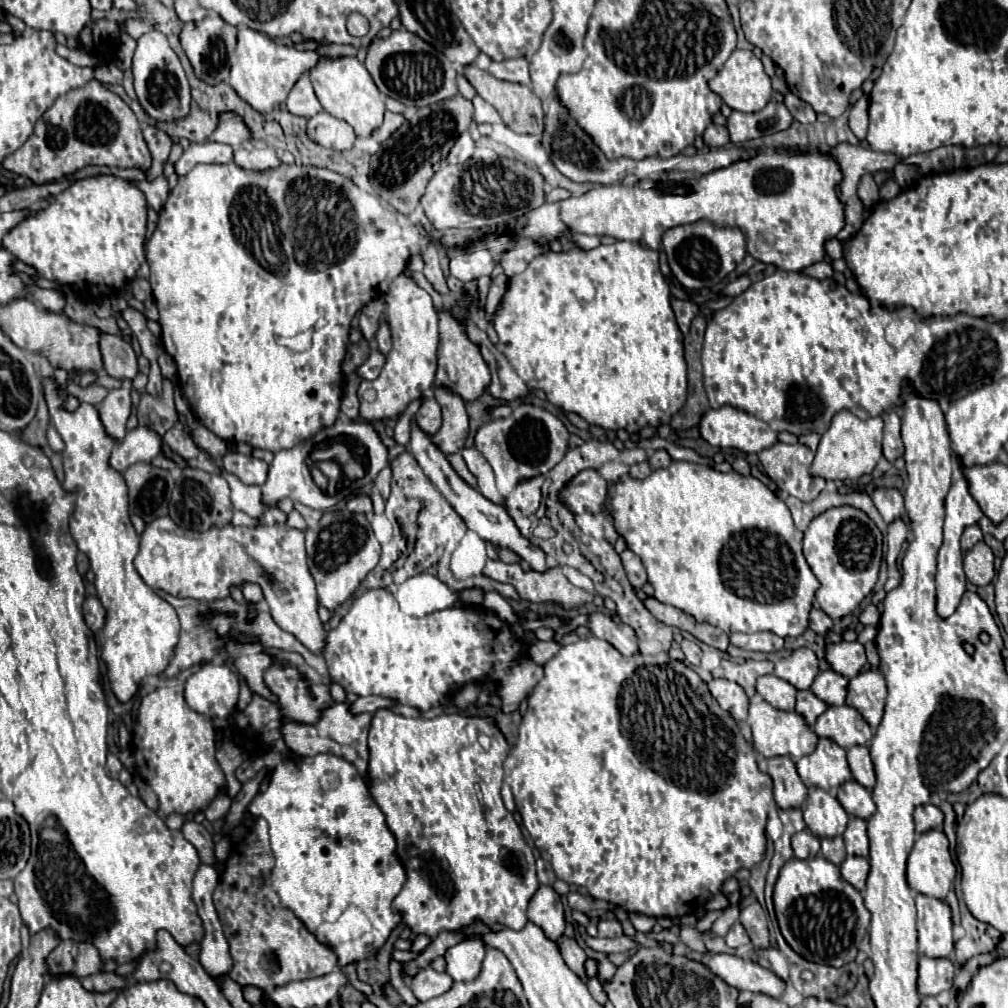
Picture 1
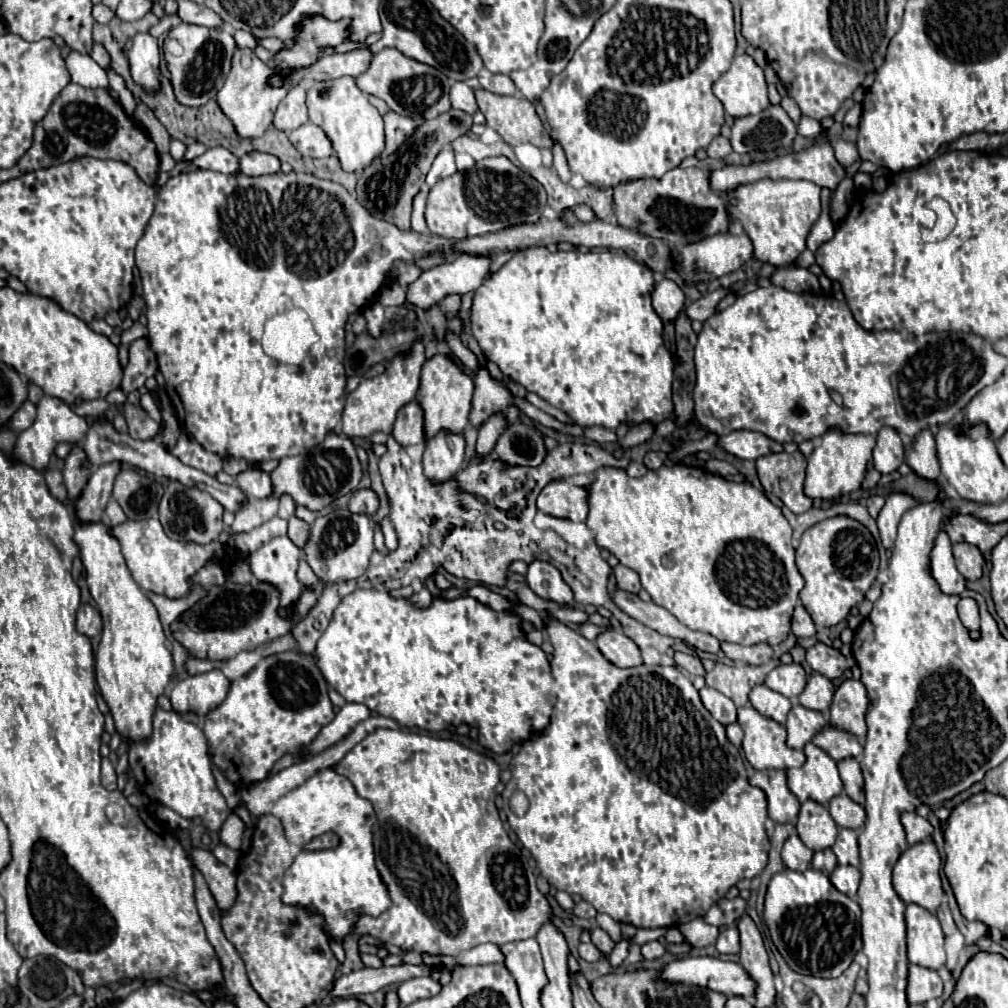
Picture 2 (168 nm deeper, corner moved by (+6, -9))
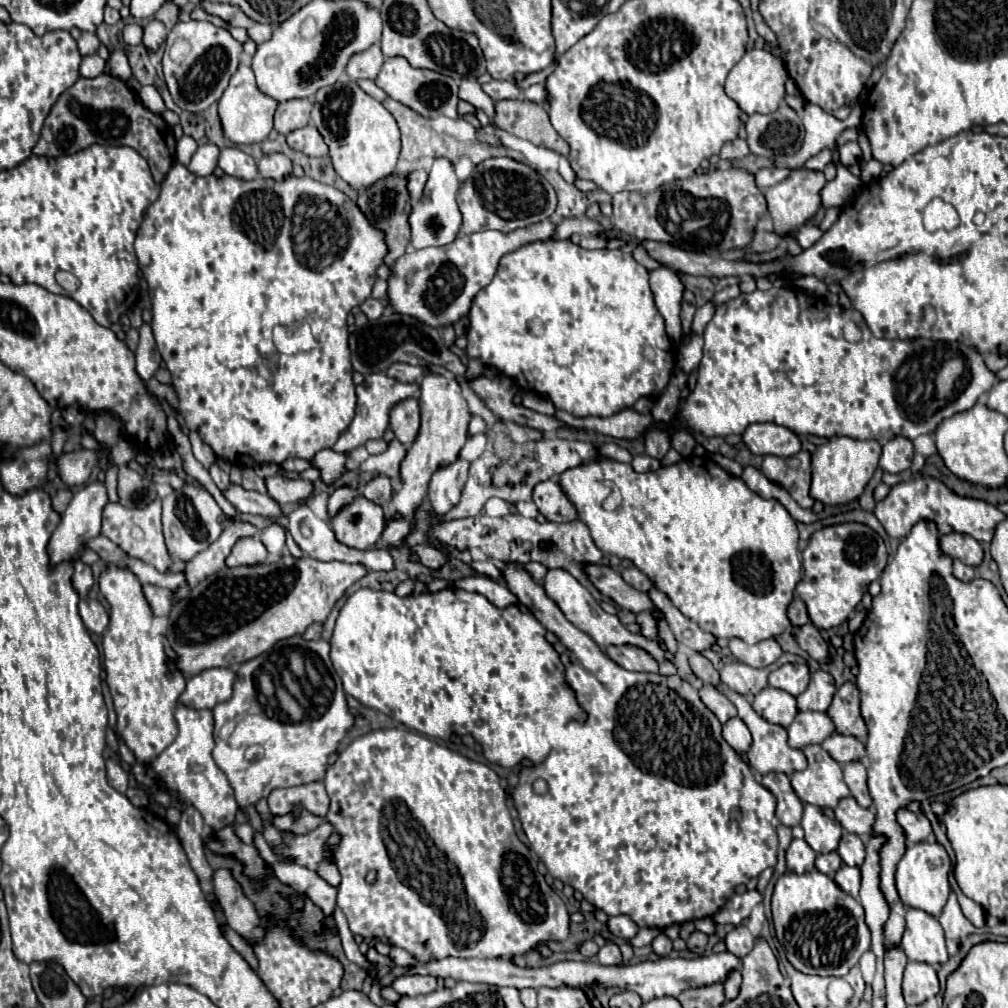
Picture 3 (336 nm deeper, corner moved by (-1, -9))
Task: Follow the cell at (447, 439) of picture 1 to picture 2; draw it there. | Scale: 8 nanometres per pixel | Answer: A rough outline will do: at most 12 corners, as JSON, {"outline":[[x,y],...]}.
{"outline":[[441,430],[425,442],[423,472],[433,482],[459,472],[463,434]]}

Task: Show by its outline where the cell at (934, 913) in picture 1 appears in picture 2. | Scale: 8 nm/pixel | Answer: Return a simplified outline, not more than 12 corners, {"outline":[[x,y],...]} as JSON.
{"outline":[[907,904],[911,964],[945,964],[943,930],[935,914]]}

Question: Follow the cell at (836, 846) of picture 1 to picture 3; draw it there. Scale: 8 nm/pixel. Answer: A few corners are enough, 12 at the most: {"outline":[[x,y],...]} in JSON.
{"outline":[[838,852],[820,854],[816,868],[834,876],[842,866]]}

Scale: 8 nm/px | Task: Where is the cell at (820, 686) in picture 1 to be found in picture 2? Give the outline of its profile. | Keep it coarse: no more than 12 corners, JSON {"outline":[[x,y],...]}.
{"outline":[[813,674],[799,696],[801,706],[827,712],[835,696],[829,678]]}

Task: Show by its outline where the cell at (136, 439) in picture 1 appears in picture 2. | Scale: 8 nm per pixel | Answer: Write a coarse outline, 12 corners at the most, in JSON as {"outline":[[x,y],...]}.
{"outline":[[121,462],[91,472],[75,502],[79,520],[103,518]]}

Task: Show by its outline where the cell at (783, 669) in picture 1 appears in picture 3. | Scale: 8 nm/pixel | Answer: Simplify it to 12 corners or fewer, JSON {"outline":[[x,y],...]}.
{"outline":[[784,664],[768,676],[770,686],[792,696],[808,686],[806,664]]}

